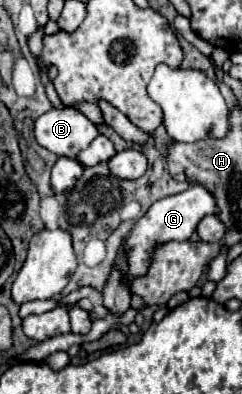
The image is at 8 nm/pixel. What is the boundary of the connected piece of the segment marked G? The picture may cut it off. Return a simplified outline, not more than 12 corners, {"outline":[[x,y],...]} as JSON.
{"outline":[[201,184],[157,200],[123,242],[127,282],[147,272],[157,242],[189,240],[217,214]]}

